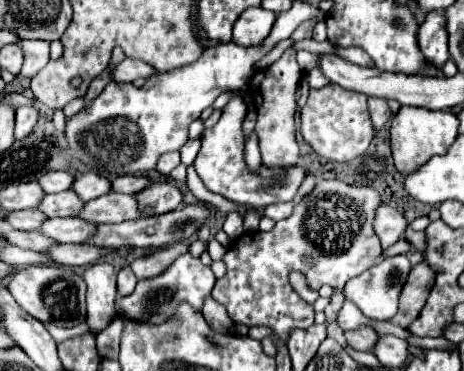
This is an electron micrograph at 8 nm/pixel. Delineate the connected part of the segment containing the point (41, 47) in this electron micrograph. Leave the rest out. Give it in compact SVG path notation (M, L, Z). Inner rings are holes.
M25 39L21 41L21 49L25 55L25 63L21 69L23 77L33 77L37 75L49 61L49 41L41 39Z

